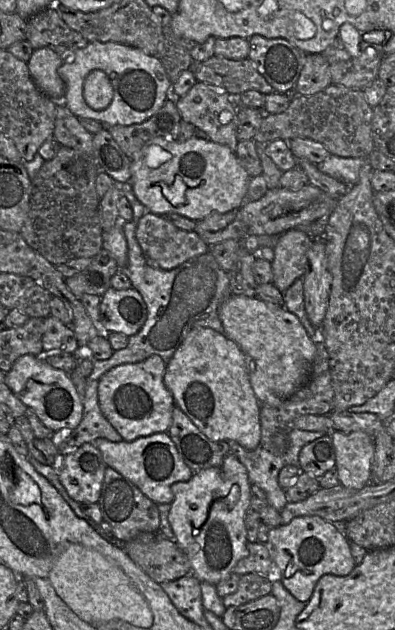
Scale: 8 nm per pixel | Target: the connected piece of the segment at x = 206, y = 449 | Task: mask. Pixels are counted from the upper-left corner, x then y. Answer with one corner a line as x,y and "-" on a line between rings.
177,405
166,433
181,459
194,473
210,467
221,467
224,457
231,453
227,441
209,439

